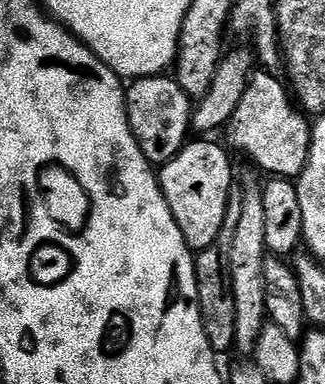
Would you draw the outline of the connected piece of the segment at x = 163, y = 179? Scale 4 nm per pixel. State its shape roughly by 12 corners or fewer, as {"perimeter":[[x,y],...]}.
{"perimeter":[[196,139],[159,169],[189,248],[213,247],[228,216],[232,164]]}

